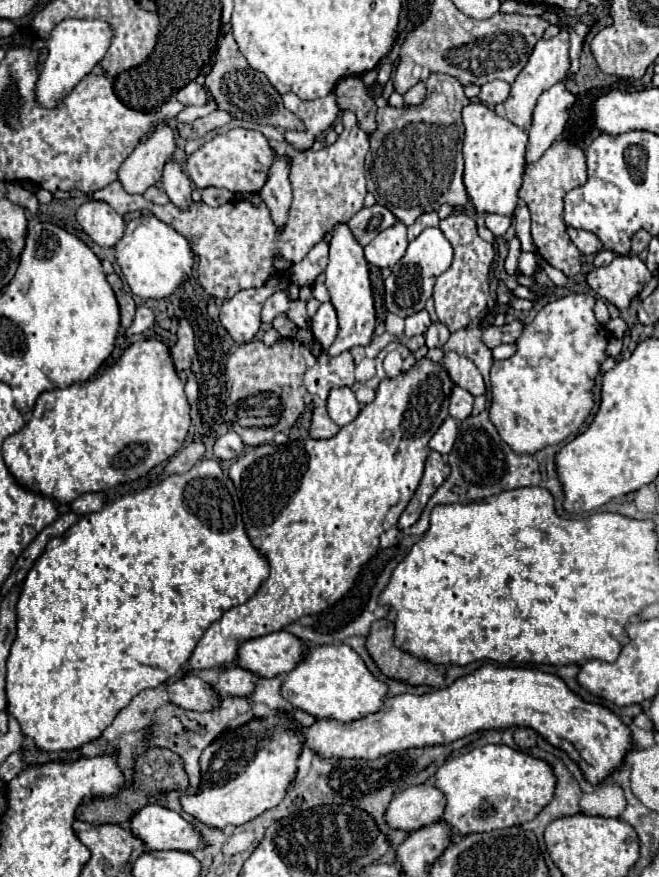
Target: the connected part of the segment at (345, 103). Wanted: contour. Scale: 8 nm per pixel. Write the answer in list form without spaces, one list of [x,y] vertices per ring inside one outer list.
[[[347,76],[339,80],[337,84],[337,100],[339,100],[339,110],[353,110],[359,118],[359,126],[367,132],[373,134],[377,130],[375,124],[375,112],[377,104],[369,96],[365,82],[359,76]]]

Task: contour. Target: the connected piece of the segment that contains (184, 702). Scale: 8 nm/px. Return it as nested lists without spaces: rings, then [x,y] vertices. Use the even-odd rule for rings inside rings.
[[[191,672],[171,682],[167,686],[167,694],[169,694],[169,702],[183,710],[205,712],[215,708],[219,702],[219,696],[213,692],[213,688]]]

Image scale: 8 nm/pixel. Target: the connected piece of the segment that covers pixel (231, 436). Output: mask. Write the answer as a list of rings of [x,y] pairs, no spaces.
[[[229,430],[227,434],[217,438],[217,442],[213,446],[213,452],[215,452],[215,456],[219,460],[233,460],[233,458],[237,458],[243,452],[243,448],[245,446],[243,446],[241,438],[233,430]]]

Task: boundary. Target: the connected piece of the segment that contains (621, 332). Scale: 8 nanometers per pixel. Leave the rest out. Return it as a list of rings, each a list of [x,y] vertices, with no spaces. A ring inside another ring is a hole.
[[[610,319],[610,321],[605,325],[605,329],[608,333],[609,331],[612,332],[610,333],[610,335],[612,335],[613,337],[623,339],[628,327],[621,319]]]

